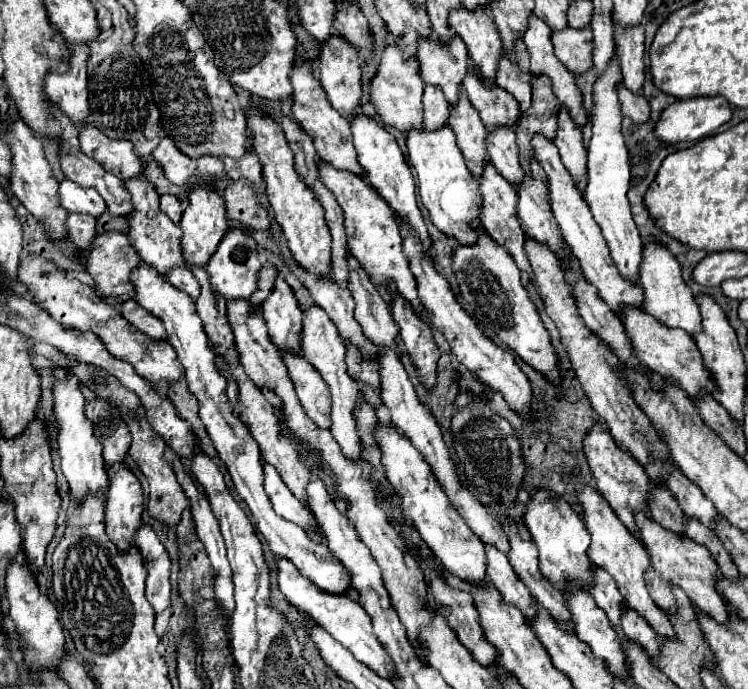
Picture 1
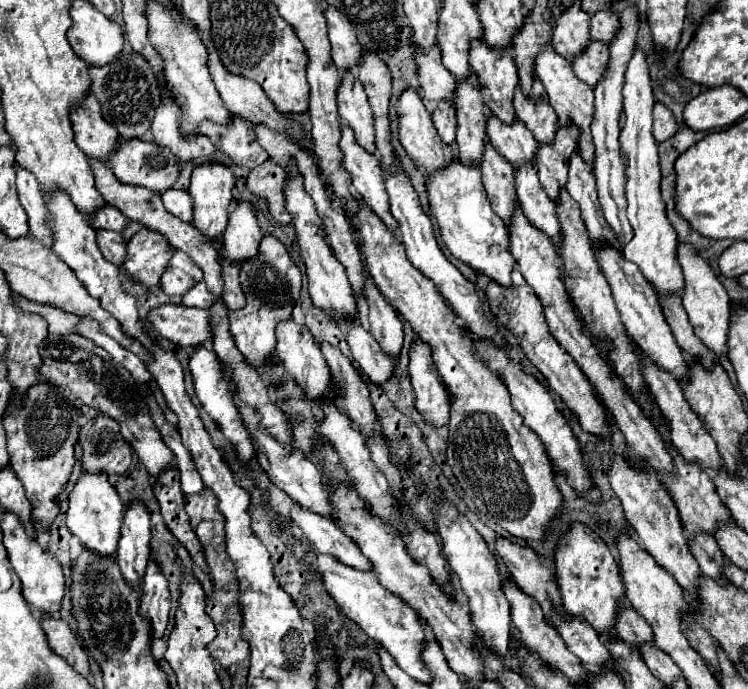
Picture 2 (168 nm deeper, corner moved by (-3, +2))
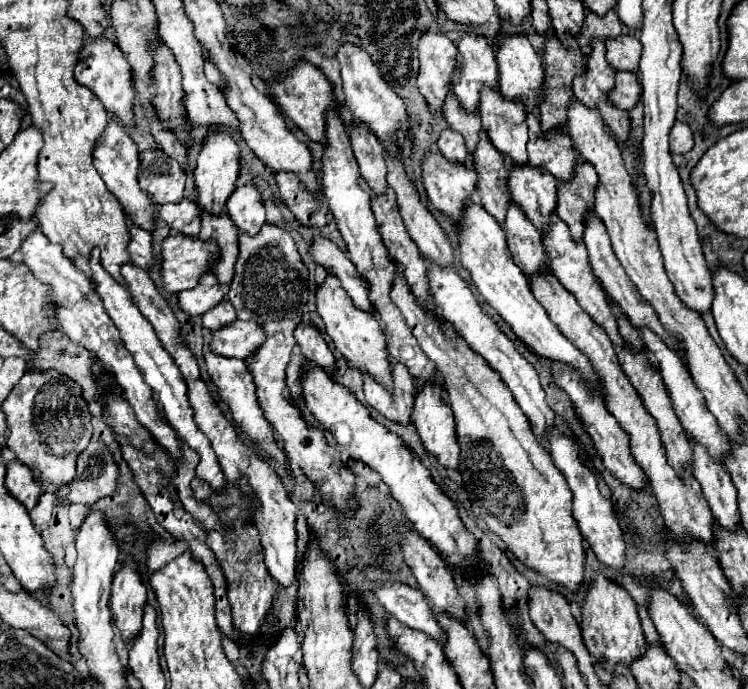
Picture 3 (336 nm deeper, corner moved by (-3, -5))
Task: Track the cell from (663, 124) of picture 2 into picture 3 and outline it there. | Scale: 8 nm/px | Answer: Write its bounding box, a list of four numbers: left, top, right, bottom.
[669,122,693,154]

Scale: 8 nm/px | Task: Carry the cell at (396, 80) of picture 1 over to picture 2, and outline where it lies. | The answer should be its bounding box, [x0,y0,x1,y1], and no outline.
[397,87,455,171]

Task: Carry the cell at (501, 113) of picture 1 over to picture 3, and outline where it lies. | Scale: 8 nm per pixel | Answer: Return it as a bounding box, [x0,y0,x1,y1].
[509,164,557,234]

